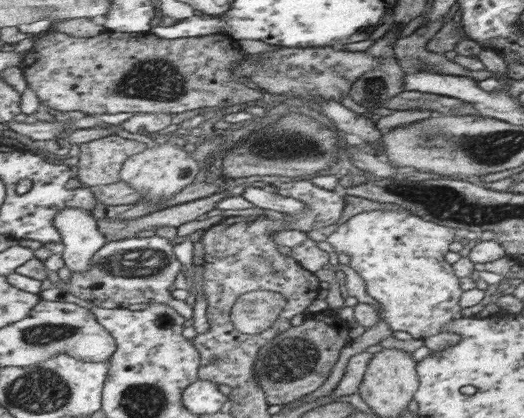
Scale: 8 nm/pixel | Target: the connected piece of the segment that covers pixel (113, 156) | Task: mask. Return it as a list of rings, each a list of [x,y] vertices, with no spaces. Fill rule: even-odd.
[[[111,133],[79,147],[78,181],[82,186],[101,186],[118,182],[124,161],[143,151],[146,145]]]

